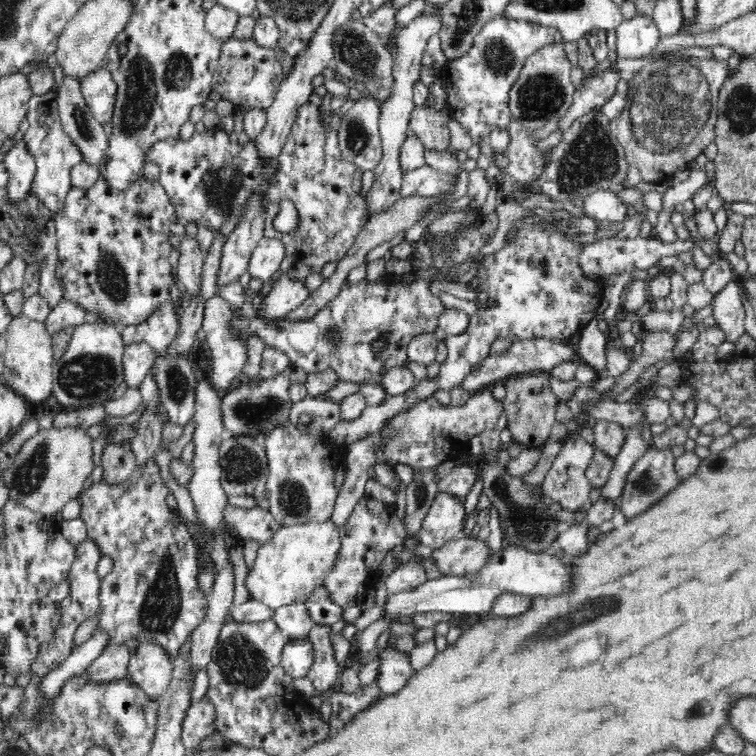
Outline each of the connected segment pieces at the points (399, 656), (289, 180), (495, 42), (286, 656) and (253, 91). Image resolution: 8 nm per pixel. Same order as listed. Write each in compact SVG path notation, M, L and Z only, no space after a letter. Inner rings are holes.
M388 644L383 648L382 664L380 664L380 674L377 686L381 694L392 696L400 692L412 678L414 670L409 663L409 655L406 652L393 650Z
M307 100L298 108L277 168L265 194L266 237L283 241L285 256L319 274L328 262L338 262L348 252L370 216L366 199L352 187L357 166L345 161L339 148L339 131L326 124L321 105ZM291 200L300 212L300 226L292 234L280 234L273 227L279 203Z
M500 19L485 26L469 54L446 62L441 72L452 118L462 123L474 140L489 137L496 129L508 129L513 122L507 107L508 95L526 59L546 46L559 43L564 44L562 32L542 23Z
M309 639L288 640L281 654L281 665L285 674L304 678L314 664L313 644Z
M250 39L224 41L221 50L214 74L213 91L220 94L222 100L230 102L235 113L243 113L250 109L267 109L274 102L276 93L286 78L281 61L276 56L277 50L259 46Z

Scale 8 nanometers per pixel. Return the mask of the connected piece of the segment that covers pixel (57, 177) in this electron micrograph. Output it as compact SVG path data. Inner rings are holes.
M52 90L43 95L34 95L28 100L26 117L29 128L24 134L24 141L28 149L34 155L36 170L31 188L40 197L40 201L48 206L53 213L60 211L67 192L72 188L70 171L80 161L83 155L80 148L73 142L73 139L64 132L60 113L58 110L58 92Z

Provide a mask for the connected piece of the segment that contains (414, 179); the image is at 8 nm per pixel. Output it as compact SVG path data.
M424 163L405 172L400 186L400 197L408 195L430 196L447 191L458 182L458 176L446 174Z

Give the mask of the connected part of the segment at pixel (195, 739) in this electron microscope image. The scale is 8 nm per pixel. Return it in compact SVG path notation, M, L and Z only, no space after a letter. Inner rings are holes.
M204 696L185 710L181 726L181 741L187 748L196 748L208 735L215 732L213 706Z

